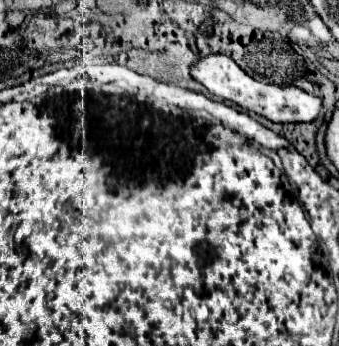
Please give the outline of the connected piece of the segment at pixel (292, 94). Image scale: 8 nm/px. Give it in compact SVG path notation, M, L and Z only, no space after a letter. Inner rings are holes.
M207 55L191 65L191 77L203 83L213 95L223 101L231 101L247 111L253 111L273 123L309 123L321 113L321 99L309 95L297 87L279 87L273 83L261 83L249 77L231 57L227 55Z

